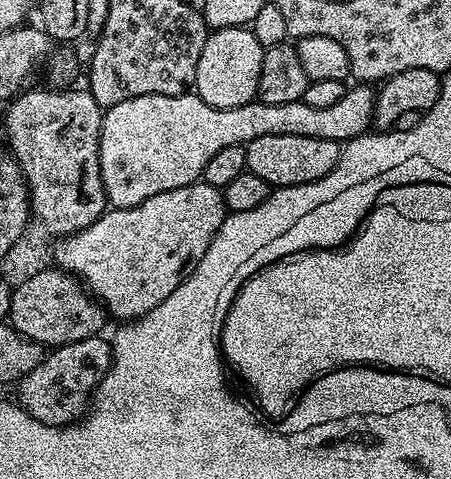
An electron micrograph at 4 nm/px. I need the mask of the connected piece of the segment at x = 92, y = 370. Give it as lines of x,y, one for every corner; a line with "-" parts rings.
103,335
82,338
82,342
70,342
53,348
30,374
18,381
19,407
29,412
38,422
55,428
74,424
84,415
92,399
92,393
102,378
112,369
112,346

